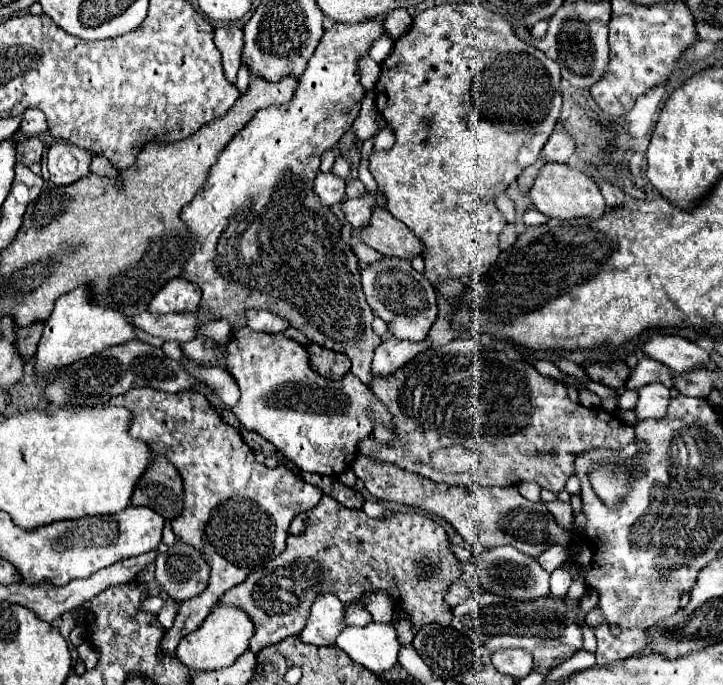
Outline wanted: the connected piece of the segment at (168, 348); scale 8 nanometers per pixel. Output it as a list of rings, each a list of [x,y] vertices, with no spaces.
[[[176,341],[165,342],[162,345],[162,349],[164,349],[164,353],[168,355],[168,357],[172,357],[172,359],[176,359],[176,361],[186,361],[188,357],[184,355],[184,351],[180,351],[180,343]]]

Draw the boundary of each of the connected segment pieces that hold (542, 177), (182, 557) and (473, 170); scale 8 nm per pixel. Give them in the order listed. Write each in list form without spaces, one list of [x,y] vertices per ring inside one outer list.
[[[548,163],[542,167],[530,191],[530,199],[540,213],[544,213],[546,217],[554,217],[554,219],[576,219],[576,217],[598,219],[606,211],[604,197],[596,181],[588,177],[584,171],[572,169],[564,163]]]
[[[176,541],[156,559],[156,579],[176,601],[192,599],[208,587],[210,567],[202,553],[188,543]]]
[[[444,3],[444,5],[438,5],[438,7],[424,9],[422,13],[418,13],[414,17],[414,23],[412,23],[410,31],[394,41],[392,53],[388,55],[388,59],[384,59],[384,63],[380,67],[380,79],[378,79],[376,87],[374,87],[374,95],[376,95],[378,111],[382,113],[388,127],[396,135],[396,143],[388,151],[372,151],[370,157],[368,157],[368,169],[374,175],[374,179],[378,181],[380,191],[388,199],[388,211],[398,221],[406,223],[406,227],[416,237],[422,239],[422,243],[424,243],[424,263],[426,263],[426,273],[424,275],[428,277],[428,281],[436,289],[446,279],[484,275],[490,269],[490,265],[496,261],[496,257],[500,255],[498,235],[502,233],[502,229],[506,225],[506,219],[496,209],[494,197],[498,193],[506,191],[506,187],[512,181],[516,181],[516,177],[528,165],[532,165],[538,159],[538,153],[542,151],[544,143],[552,135],[554,125],[558,123],[558,117],[560,117],[560,107],[562,107],[562,95],[560,95],[558,85],[560,85],[560,67],[558,67],[558,63],[548,59],[544,53],[530,47],[528,43],[520,41],[514,35],[512,25],[504,17],[492,15],[488,9],[484,9],[484,7],[476,5],[476,3]]]

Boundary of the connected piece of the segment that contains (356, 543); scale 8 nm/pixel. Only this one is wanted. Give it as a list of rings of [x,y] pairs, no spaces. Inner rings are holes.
[[[324,495],[320,503],[308,511],[306,529],[300,535],[288,537],[288,547],[278,557],[270,559],[262,569],[254,571],[244,579],[240,585],[228,589],[220,599],[218,605],[234,605],[240,607],[254,623],[254,635],[250,639],[250,651],[258,653],[260,649],[280,643],[288,635],[300,635],[312,601],[322,593],[334,593],[344,605],[360,603],[362,595],[370,591],[386,591],[402,611],[410,615],[416,629],[426,623],[442,623],[448,625],[452,613],[444,605],[444,595],[452,581],[460,577],[458,561],[450,551],[450,541],[446,531],[432,519],[422,517],[418,513],[400,513],[396,511],[390,519],[368,519],[362,509],[348,509],[336,499]]]

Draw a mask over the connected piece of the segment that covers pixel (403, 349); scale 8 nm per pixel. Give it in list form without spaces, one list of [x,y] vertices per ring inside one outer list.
[[[388,337],[380,343],[380,347],[374,353],[374,361],[372,361],[372,373],[374,375],[392,375],[394,371],[398,371],[404,363],[408,363],[416,353],[426,351],[430,347],[430,337],[426,337],[420,343],[412,343],[412,341],[400,341],[396,337]]]

